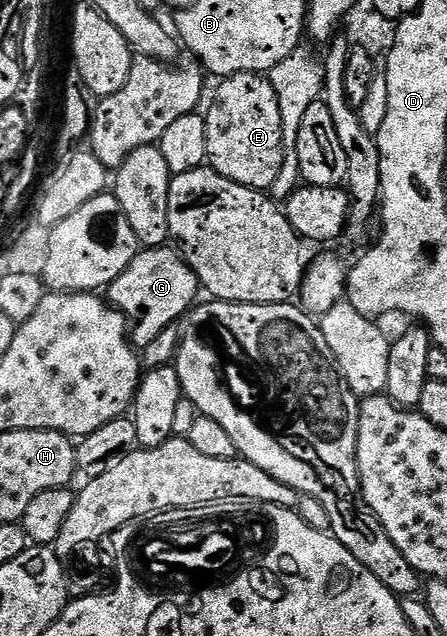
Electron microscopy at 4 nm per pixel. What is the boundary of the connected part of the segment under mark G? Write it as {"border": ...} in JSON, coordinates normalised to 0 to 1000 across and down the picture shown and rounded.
{"border":[[[389,388],[320,390],[304,396],[298,412],[237,454],[235,465],[251,484],[264,484],[284,500],[289,527],[304,549],[320,549],[380,509],[407,505],[438,476],[436,458],[450,448],[436,426],[409,414]]]}

